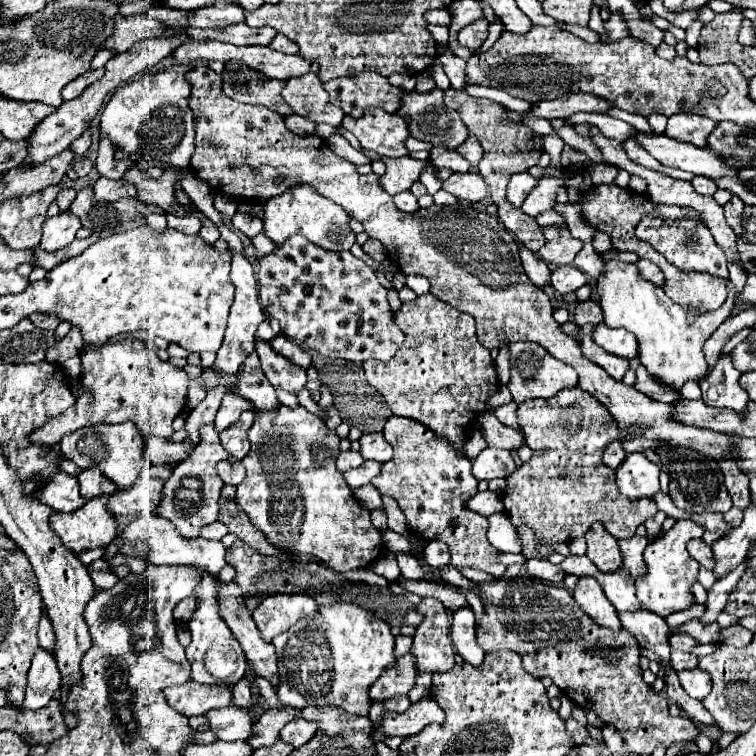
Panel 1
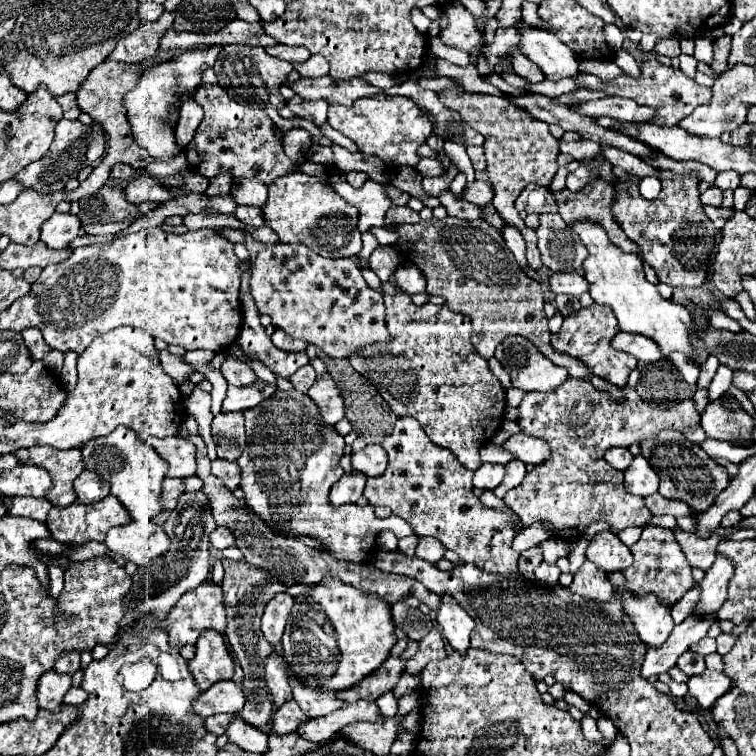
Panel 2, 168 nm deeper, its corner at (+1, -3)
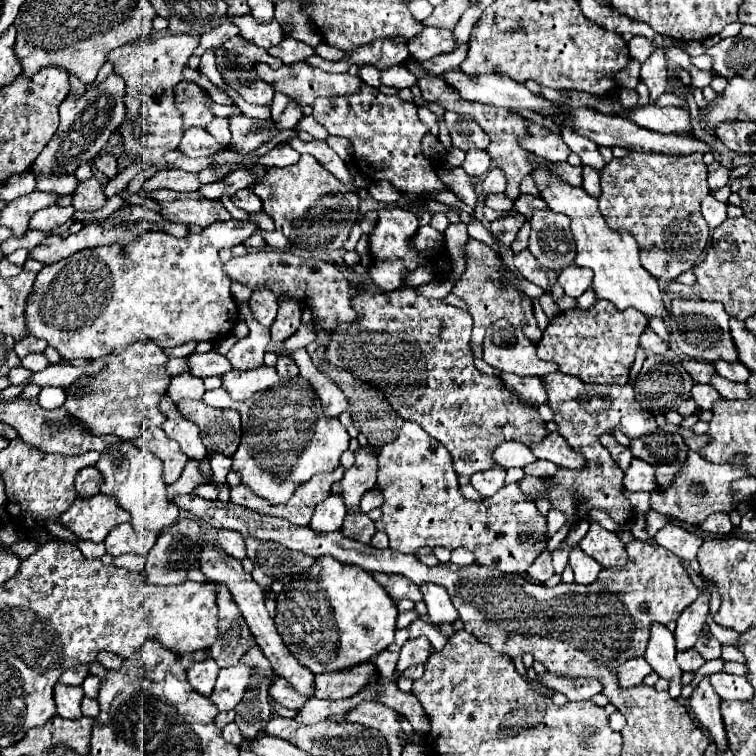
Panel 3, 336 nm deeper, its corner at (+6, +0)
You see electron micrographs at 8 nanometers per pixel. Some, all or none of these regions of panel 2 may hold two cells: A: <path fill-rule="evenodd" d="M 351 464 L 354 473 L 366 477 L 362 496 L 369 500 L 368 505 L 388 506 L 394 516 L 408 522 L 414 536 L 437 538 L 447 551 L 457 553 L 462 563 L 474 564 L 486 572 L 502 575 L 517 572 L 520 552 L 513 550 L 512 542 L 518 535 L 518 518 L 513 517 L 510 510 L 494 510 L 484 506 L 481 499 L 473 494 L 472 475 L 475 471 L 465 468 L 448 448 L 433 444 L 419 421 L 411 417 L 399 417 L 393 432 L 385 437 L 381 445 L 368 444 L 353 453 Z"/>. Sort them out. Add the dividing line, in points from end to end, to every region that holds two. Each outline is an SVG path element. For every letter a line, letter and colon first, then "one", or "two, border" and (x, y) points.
A: two, border (381, 445), (387, 458), (386, 467), (380, 475), (366, 477)

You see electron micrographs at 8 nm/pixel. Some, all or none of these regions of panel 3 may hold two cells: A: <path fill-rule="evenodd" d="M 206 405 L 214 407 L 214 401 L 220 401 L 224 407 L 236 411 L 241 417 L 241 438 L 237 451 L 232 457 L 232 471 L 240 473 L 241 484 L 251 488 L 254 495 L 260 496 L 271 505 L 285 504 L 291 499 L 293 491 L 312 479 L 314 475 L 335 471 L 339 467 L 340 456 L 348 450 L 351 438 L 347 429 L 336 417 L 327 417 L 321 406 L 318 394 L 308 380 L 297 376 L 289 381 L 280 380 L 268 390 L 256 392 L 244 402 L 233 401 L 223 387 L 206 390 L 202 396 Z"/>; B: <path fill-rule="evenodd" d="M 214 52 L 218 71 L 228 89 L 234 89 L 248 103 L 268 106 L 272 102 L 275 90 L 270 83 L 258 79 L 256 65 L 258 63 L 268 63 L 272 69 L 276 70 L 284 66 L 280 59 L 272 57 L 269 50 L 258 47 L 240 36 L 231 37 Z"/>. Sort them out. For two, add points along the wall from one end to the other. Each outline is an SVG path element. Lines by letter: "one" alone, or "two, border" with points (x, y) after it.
A: one
B: one

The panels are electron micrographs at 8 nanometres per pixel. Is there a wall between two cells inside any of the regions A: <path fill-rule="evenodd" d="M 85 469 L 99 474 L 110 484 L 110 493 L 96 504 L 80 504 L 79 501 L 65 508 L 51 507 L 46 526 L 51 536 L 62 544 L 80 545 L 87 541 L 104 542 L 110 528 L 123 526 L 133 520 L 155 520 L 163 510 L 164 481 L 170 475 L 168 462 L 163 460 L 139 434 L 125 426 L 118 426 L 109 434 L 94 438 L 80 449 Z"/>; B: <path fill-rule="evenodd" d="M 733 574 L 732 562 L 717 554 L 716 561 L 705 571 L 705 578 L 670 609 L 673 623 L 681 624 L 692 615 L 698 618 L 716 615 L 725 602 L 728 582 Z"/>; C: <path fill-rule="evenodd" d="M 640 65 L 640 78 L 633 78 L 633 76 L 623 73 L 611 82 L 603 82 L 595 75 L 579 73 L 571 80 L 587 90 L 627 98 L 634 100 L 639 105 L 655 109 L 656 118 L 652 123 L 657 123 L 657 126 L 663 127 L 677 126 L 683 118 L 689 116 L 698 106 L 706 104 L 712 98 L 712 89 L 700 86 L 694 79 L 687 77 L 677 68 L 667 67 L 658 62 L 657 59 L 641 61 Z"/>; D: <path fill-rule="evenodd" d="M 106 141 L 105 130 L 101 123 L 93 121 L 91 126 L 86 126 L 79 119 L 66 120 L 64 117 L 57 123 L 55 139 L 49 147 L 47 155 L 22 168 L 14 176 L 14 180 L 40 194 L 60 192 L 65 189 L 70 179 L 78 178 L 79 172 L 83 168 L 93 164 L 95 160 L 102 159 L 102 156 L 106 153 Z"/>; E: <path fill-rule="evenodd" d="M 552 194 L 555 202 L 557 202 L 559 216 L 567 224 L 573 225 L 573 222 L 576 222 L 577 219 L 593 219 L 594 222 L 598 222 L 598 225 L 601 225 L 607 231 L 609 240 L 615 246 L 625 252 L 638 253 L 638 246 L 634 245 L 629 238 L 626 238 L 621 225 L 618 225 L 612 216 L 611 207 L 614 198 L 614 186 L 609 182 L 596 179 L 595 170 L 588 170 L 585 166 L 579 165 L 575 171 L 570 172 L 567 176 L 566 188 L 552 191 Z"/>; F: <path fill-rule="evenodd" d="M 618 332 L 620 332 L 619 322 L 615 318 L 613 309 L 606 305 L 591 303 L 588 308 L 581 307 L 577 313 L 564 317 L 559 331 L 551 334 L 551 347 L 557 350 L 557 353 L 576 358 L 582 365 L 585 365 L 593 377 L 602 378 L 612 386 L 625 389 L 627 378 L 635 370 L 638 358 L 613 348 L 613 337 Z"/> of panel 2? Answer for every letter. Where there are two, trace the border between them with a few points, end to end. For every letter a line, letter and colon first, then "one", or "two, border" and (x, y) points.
A: two, border (110, 493), (117, 498), (131, 517)
B: two, border (698, 584), (699, 594), (693, 606), (692, 614)
C: one
D: one
E: two, border (594, 178), (578, 190), (566, 188)
F: one

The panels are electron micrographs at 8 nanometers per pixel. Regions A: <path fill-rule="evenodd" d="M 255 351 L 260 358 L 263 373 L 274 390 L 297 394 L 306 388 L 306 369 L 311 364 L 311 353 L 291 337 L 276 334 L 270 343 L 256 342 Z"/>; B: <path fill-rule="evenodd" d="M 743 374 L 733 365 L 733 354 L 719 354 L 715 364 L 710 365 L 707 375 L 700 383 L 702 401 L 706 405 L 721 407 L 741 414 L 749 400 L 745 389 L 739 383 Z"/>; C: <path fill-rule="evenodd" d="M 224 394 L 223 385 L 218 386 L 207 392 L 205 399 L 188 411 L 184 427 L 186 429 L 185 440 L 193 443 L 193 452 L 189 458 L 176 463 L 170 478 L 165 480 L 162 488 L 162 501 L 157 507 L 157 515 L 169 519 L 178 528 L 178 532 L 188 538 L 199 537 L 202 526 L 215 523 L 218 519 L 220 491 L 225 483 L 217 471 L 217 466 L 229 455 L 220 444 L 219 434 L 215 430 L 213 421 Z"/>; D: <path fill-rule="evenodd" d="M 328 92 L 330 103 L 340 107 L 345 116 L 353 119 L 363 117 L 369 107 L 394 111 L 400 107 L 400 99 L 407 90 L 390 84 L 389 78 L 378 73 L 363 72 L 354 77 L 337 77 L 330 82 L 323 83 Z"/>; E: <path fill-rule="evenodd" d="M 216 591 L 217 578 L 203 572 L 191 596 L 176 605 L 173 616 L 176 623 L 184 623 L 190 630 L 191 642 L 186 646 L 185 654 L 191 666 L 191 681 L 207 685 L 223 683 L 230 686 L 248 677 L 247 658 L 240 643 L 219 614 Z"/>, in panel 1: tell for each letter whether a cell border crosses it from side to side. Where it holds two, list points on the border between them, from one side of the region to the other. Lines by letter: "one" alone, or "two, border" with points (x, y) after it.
A: two, border (269, 343), (269, 346), (276, 353), (305, 370)
B: one
C: two, border (212, 423), (210, 422), (200, 429), (200, 441), (194, 447)
D: one
E: two, border (191, 596), (194, 598), (193, 611), (184, 623)

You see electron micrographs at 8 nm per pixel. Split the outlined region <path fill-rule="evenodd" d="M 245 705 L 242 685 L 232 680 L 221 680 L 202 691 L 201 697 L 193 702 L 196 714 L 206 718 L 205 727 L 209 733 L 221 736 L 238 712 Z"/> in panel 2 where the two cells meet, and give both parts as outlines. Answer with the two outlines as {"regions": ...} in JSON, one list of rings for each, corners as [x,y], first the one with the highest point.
{"regions":[[[[221,680],[214,686],[202,691],[201,697],[193,702],[196,714],[202,718],[208,718],[222,713],[234,713],[242,710],[245,705],[245,696],[242,685],[232,680]]],[[[222,713],[219,715],[213,715],[206,718],[205,727],[209,733],[221,736],[225,734],[227,731],[227,727],[229,726],[232,719],[234,719],[234,713]]]]}

